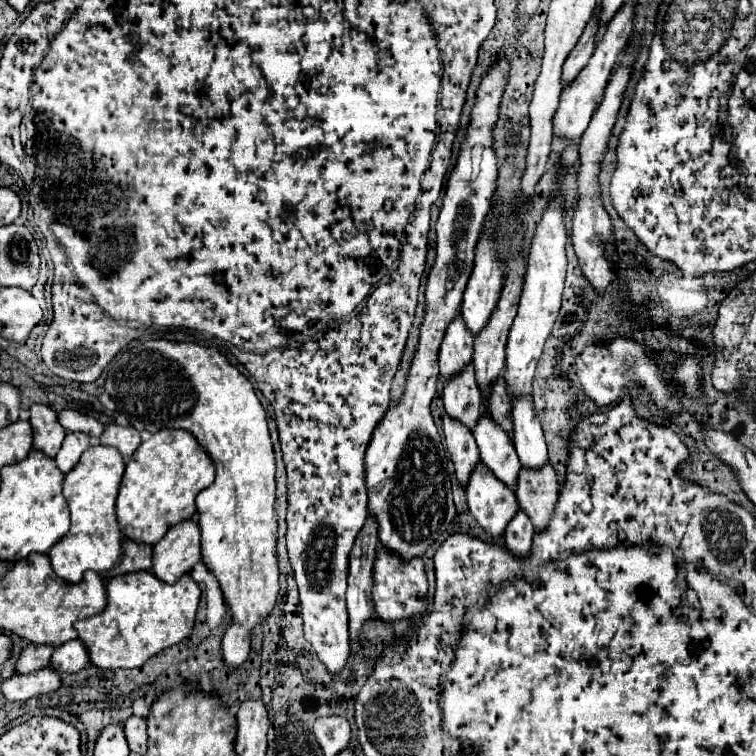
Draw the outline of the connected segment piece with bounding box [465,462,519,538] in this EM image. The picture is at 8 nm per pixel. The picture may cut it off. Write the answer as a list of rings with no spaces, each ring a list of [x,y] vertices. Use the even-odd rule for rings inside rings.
[[[483,462],[475,466],[465,490],[469,510],[481,528],[493,538],[503,536],[509,520],[519,508],[515,492],[511,492],[511,488],[507,488]]]

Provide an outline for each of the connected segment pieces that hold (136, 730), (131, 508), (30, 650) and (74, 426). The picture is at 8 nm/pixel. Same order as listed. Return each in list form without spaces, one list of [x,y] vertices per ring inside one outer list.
[[[131,716],[125,722],[125,736],[127,736],[131,752],[145,754],[145,750],[147,750],[147,722],[145,722],[145,718]]]
[[[159,430],[141,442],[125,468],[119,496],[117,520],[125,538],[157,544],[177,522],[191,520],[197,512],[195,498],[215,478],[215,466],[197,440],[185,430]]]
[[[27,644],[19,656],[19,660],[15,662],[15,672],[17,674],[29,674],[35,670],[41,670],[45,666],[49,666],[53,654],[53,646],[33,646]]]
[[[61,410],[59,412],[59,424],[65,428],[65,432],[83,432],[91,438],[99,438],[103,432],[103,424],[99,420],[95,420],[93,416],[81,414],[77,410]]]

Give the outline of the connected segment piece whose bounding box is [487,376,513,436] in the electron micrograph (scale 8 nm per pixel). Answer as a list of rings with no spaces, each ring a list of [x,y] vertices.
[[[503,376],[495,380],[495,388],[491,388],[491,396],[487,396],[487,408],[491,408],[493,420],[509,434],[513,436],[513,422],[511,422],[511,398],[507,396],[505,380]]]

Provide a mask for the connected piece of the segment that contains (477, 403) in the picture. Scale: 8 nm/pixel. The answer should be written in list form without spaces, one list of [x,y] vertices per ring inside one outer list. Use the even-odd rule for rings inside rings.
[[[471,364],[463,368],[459,376],[443,380],[443,402],[449,416],[461,420],[469,430],[473,430],[475,420],[479,420],[481,414],[481,396]]]

